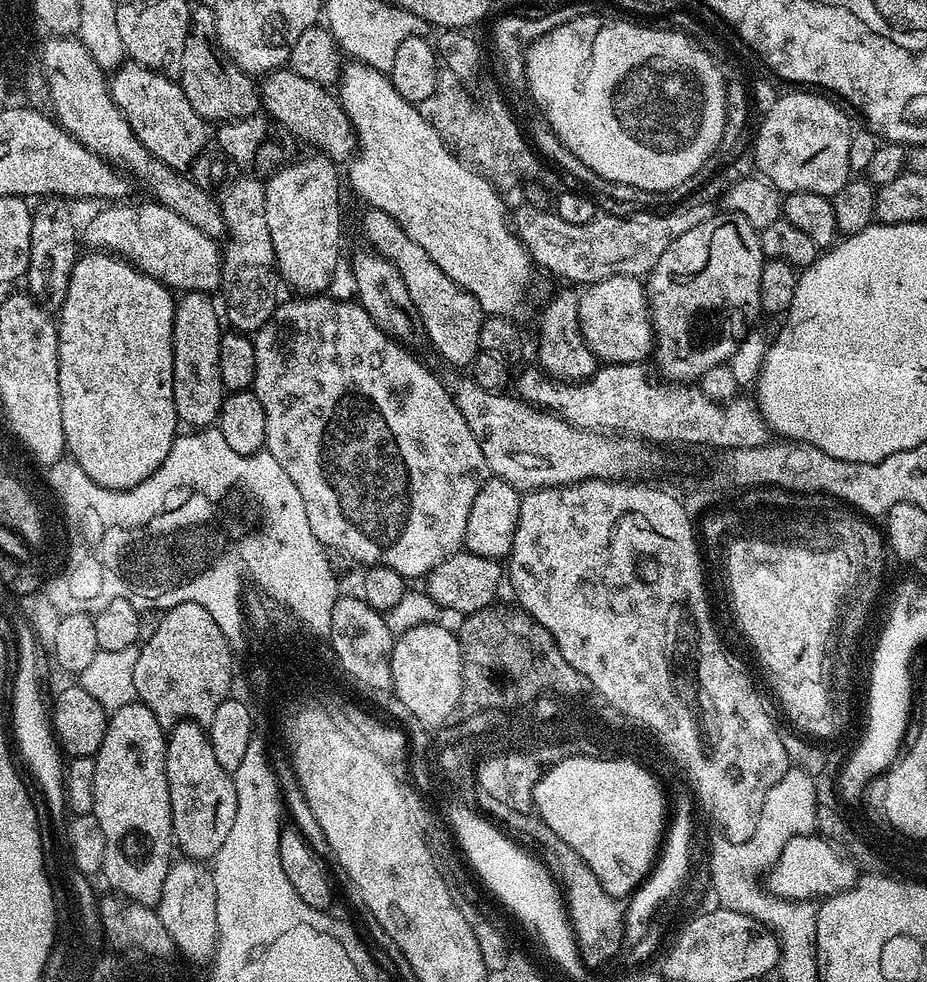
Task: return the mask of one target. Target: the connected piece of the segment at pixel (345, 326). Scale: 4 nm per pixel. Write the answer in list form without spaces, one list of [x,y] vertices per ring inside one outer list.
[[[332,294],[307,298],[292,298],[277,303],[274,314],[254,334],[256,346],[256,382],[254,391],[262,410],[266,410],[267,455],[273,456],[300,485],[300,493],[306,502],[312,529],[325,546],[345,552],[361,566],[384,565],[393,568],[402,577],[424,578],[432,568],[455,552],[464,548],[466,518],[470,518],[470,506],[490,479],[486,458],[470,432],[461,410],[455,405],[451,391],[423,364],[411,356],[407,347],[401,346],[382,331],[366,314],[359,302],[335,300]]]

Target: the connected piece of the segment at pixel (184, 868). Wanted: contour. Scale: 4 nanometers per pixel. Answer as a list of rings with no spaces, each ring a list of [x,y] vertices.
[[[191,858],[177,859],[168,865],[158,905],[159,916],[173,939],[175,951],[196,964],[207,965],[216,953],[218,894],[212,873],[213,869],[207,863]]]

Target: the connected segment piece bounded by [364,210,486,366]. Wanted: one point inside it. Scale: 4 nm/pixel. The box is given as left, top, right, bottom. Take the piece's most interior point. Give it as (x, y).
(452, 319)

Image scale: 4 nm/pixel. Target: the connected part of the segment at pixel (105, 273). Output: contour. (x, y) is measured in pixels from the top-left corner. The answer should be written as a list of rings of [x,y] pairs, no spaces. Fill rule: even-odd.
[[[99,250],[87,254],[89,256],[81,255],[77,259],[70,274],[66,298],[58,308],[64,443],[71,459],[82,466],[98,487],[125,492],[160,469],[178,435],[176,399],[172,389],[172,320],[176,316],[177,301],[165,285],[138,271],[127,260]]]

